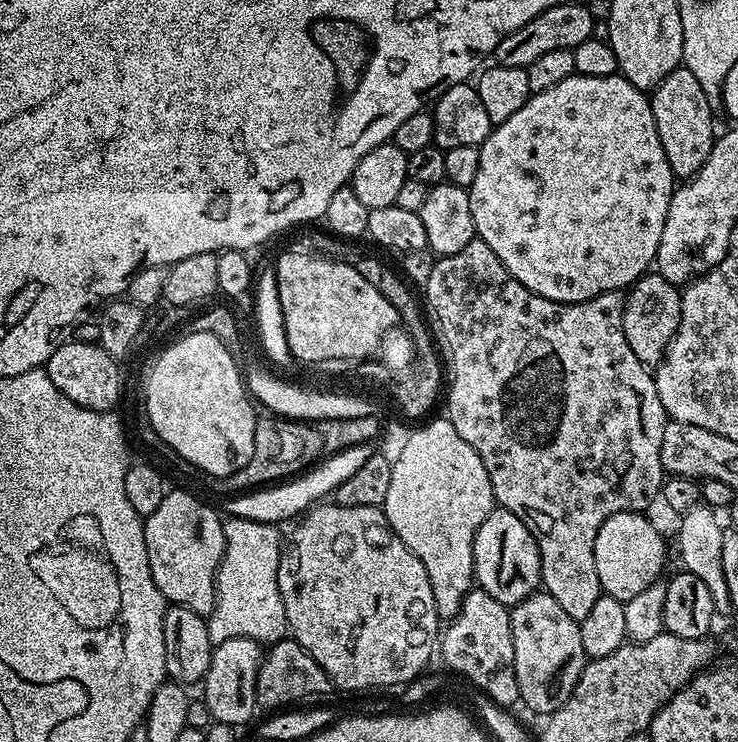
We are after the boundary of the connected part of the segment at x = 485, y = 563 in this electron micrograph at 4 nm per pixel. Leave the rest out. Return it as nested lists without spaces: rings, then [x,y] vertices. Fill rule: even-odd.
[[[496,506],[492,513],[478,526],[478,534],[472,547],[472,570],[474,580],[479,587],[490,594],[490,598],[498,598],[505,606],[521,604],[526,597],[541,587],[540,551],[536,540],[526,530],[524,523],[510,510]]]

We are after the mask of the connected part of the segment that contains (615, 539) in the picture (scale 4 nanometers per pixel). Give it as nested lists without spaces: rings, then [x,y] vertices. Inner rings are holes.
[[[619,512],[602,522],[598,538],[594,538],[594,566],[598,569],[598,582],[603,595],[623,601],[638,598],[642,590],[661,579],[664,540],[648,518],[642,512]]]

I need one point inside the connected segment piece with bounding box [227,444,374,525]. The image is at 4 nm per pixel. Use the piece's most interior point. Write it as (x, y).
(270, 504)

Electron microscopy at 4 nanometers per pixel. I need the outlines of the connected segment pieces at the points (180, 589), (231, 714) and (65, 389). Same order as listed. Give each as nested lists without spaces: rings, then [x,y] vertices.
[[[172,490],[165,491],[158,510],[146,517],[144,537],[150,574],[154,578],[154,586],[158,586],[169,605],[186,606],[186,610],[194,610],[194,614],[205,618],[210,616],[216,605],[216,572],[224,554],[224,523],[222,517],[198,497],[191,496],[188,492]]]
[[[231,638],[213,647],[210,670],[206,670],[202,681],[202,699],[213,721],[240,726],[258,712],[256,679],[261,659],[261,645],[250,638]]]
[[[75,338],[58,346],[54,354],[50,354],[46,365],[46,371],[50,382],[70,398],[70,402],[78,402],[78,406],[86,406],[86,410],[98,410],[99,412],[111,412],[120,400],[120,387],[124,380],[120,377],[121,365],[101,344],[90,342],[78,342]]]

